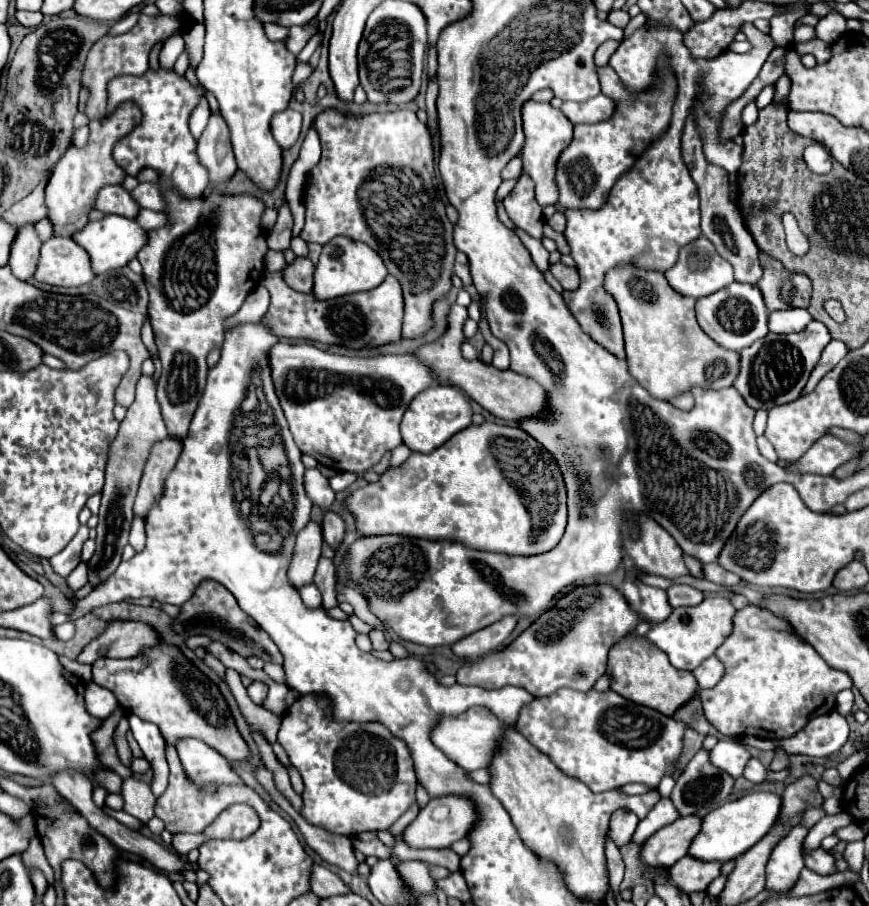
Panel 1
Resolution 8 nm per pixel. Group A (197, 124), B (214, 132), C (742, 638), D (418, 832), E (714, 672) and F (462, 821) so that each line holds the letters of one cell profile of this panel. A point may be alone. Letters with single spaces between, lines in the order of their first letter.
A
B
C
D F
E

